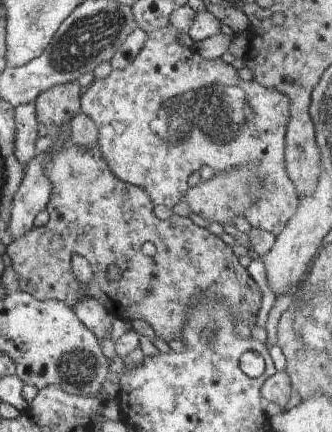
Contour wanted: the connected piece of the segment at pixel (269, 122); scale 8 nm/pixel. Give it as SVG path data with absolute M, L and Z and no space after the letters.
M171 23L148 33L145 45L126 68L114 69L105 79L94 79L84 90L80 97L81 111L97 126L102 156L120 180L142 187L154 205L166 205L171 209L189 189L187 178L197 171L200 173L203 166L211 166L217 173L257 162L258 178L263 181L263 197L260 193L245 218L251 227L278 236L300 204L284 161L286 129L290 122L289 98L257 80L242 80L235 67L221 58L206 60L194 47L179 44L178 33Z

